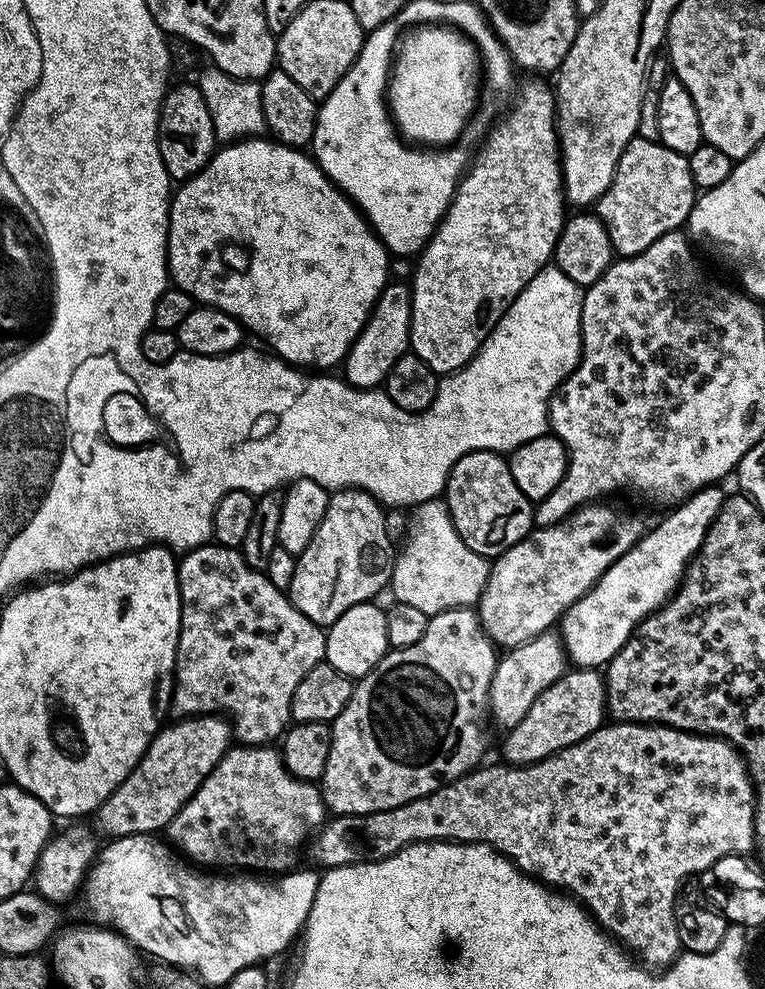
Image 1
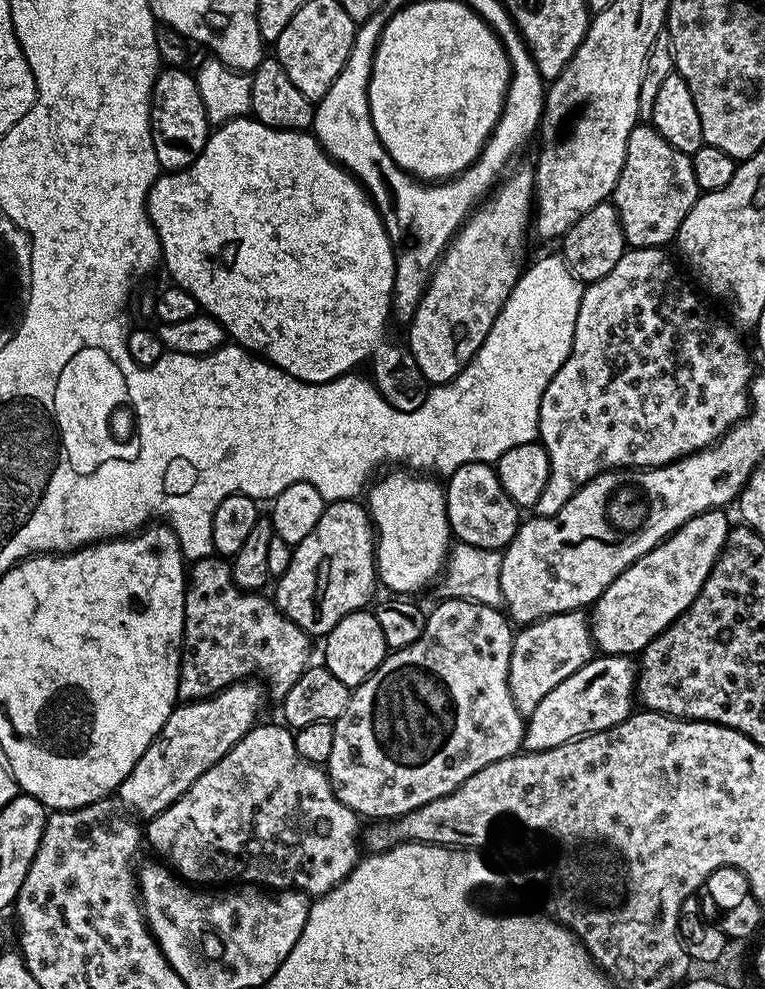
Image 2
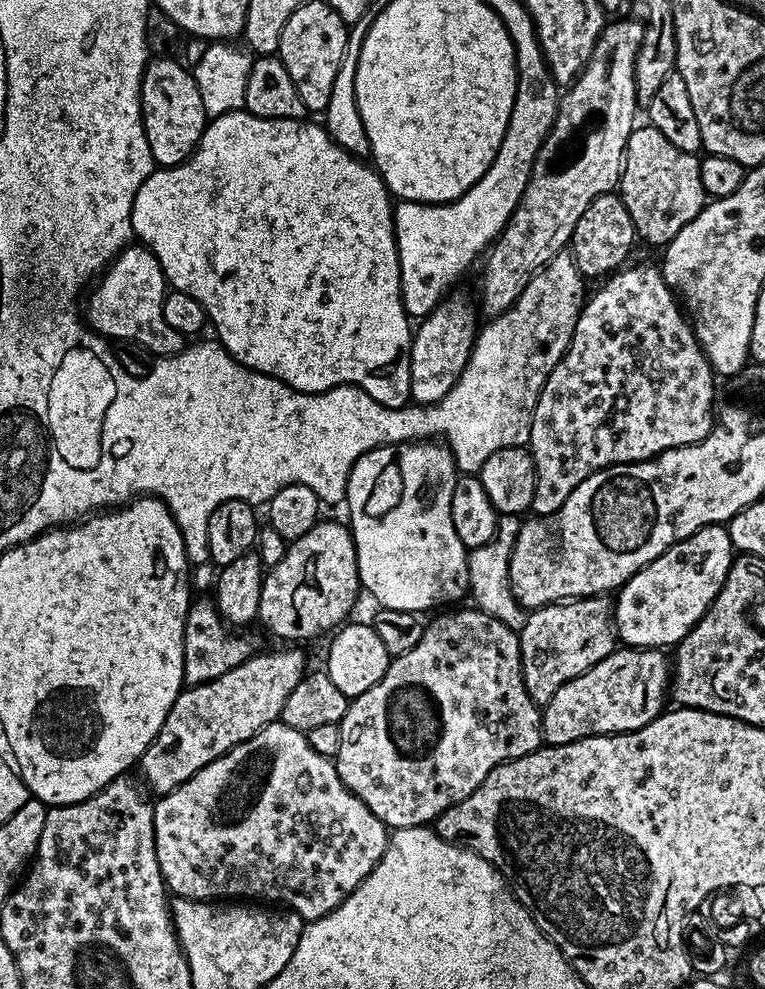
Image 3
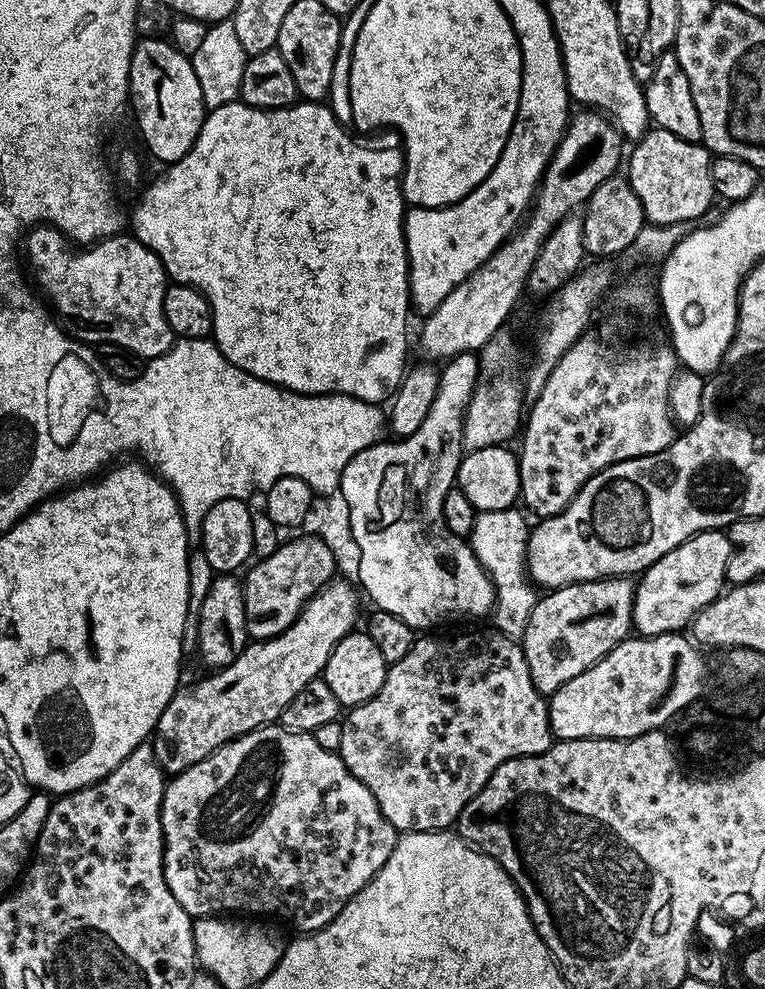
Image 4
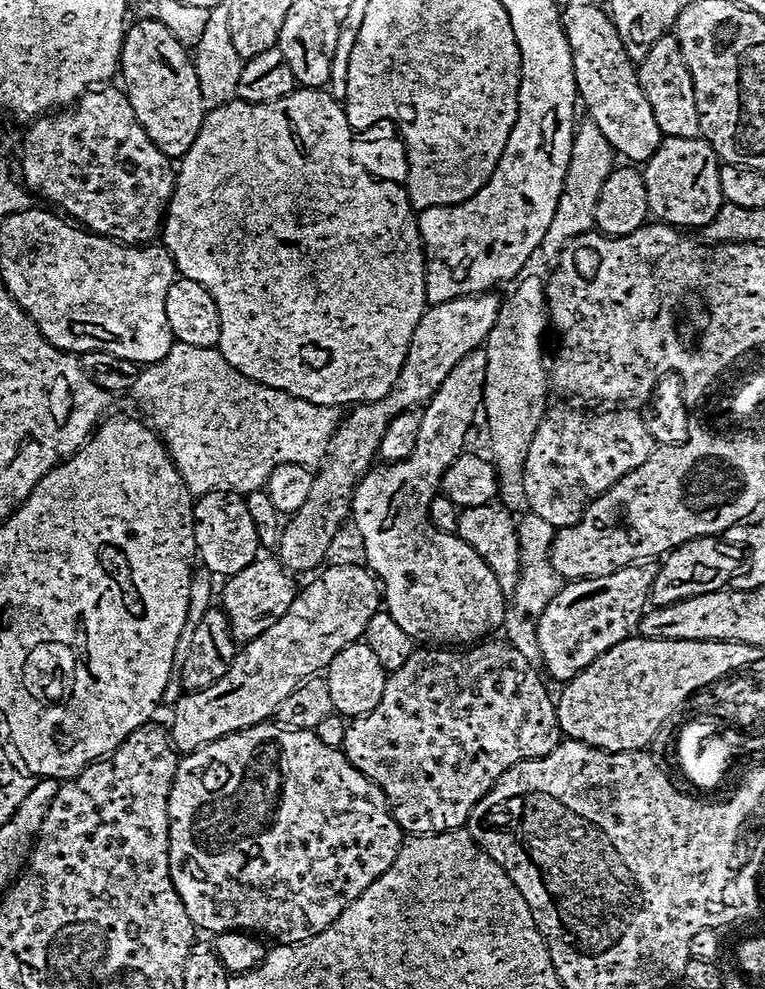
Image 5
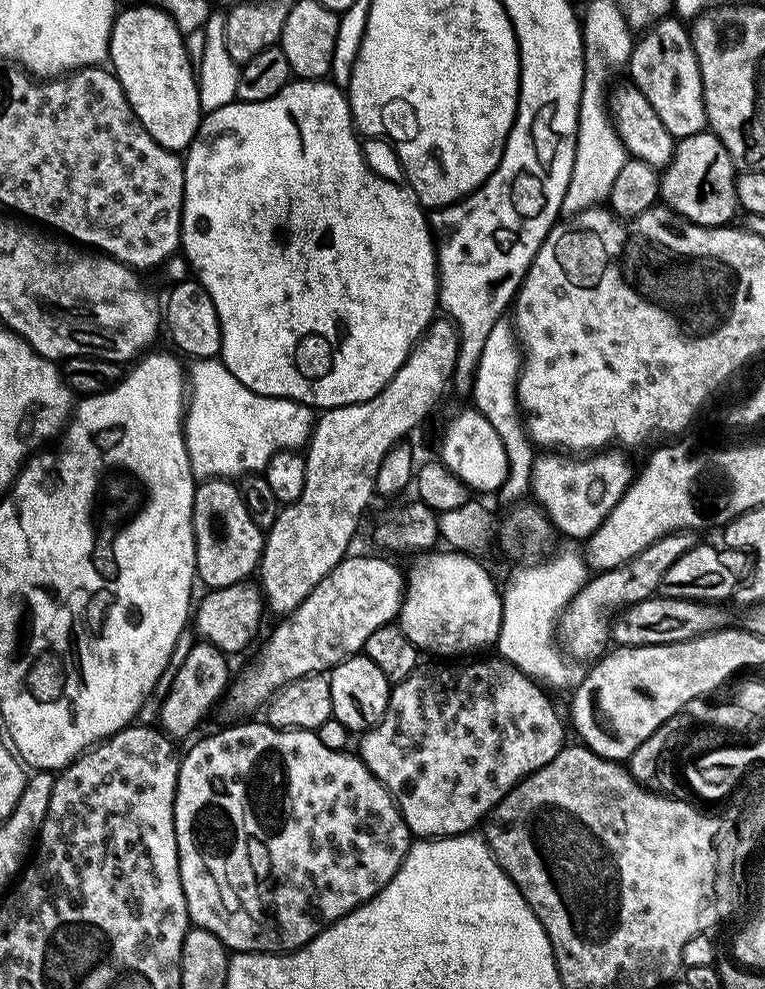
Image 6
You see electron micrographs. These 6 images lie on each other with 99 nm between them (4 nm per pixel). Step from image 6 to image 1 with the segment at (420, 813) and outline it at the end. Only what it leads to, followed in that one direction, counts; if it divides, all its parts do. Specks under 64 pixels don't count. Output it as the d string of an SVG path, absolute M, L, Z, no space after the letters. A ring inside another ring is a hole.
M471 607L448 608L445 612L431 617L426 626L426 634L414 642L414 646L405 648L393 648L387 656L382 657L374 670L367 672L365 676L355 681L352 689L350 702L338 714L338 718L331 721L330 731L332 740L328 743L328 757L326 758L326 770L318 781L320 794L324 798L325 809L337 816L357 816L358 814L370 814L378 810L390 810L394 806L402 806L414 798L422 798L434 790L438 790L444 784L454 782L459 776L465 776L473 768L481 763L484 756L484 732L480 727L484 719L489 719L488 695L490 694L490 682L494 678L496 661L498 659L497 645L492 643L491 638L480 621L479 611Z

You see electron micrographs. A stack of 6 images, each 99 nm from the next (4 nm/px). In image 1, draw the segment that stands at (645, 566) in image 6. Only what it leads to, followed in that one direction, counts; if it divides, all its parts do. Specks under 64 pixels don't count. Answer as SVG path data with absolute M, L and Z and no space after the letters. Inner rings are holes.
M552 630L534 637L530 642L519 644L517 648L507 649L497 659L494 678L490 682L488 710L491 719L496 719L501 730L518 726L518 722L526 718L526 710L534 706L538 694L561 680L569 664L568 653L564 651L564 641Z

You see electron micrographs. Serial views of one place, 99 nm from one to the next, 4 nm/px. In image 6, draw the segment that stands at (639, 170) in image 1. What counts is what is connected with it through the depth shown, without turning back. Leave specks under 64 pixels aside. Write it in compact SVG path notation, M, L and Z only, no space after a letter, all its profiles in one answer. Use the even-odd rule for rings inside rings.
M705 130L685 136L676 145L672 161L660 178L660 200L678 216L707 228L722 228L733 223L740 202L736 193L737 165L716 133Z

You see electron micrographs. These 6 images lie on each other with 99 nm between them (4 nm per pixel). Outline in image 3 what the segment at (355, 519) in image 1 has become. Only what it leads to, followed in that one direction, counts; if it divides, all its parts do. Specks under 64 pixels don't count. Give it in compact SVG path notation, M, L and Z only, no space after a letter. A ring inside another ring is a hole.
M324 518L310 530L306 530L302 538L291 541L285 547L284 557L282 562L278 562L278 566L265 571L258 602L260 611L258 620L274 635L288 640L284 642L300 642L296 640L308 640L311 636L322 635L323 632L331 633L337 626L343 625L351 617L348 615L351 614L359 596L362 596L362 589L356 561L356 544L352 541L351 527L347 523L339 524L336 520Z

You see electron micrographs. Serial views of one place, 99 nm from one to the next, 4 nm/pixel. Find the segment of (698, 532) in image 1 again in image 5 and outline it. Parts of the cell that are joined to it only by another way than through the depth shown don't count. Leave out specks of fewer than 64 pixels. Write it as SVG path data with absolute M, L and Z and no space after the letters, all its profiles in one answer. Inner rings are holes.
M699 536L696 540L688 540L685 544L679 544L677 548L673 548L663 557L664 565L656 568L651 603L656 606L673 604L679 600L694 598L694 594L721 591L737 571L736 560L727 550L729 551L716 536Z

